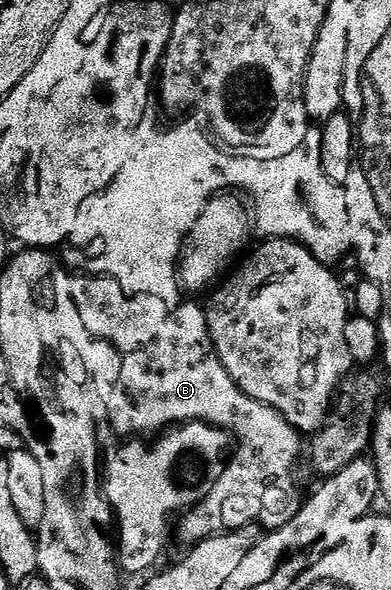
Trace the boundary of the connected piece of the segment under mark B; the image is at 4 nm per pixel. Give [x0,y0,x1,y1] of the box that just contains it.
[78,293,301,547]

